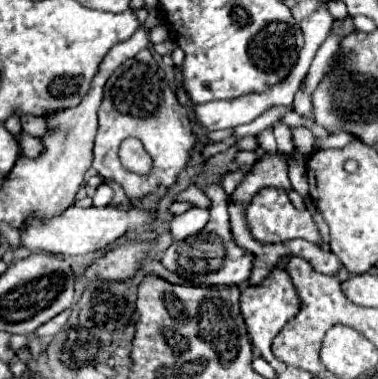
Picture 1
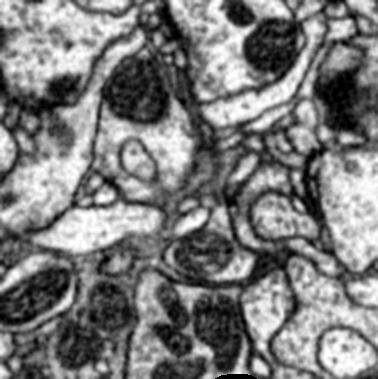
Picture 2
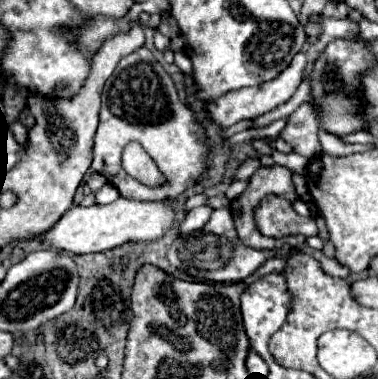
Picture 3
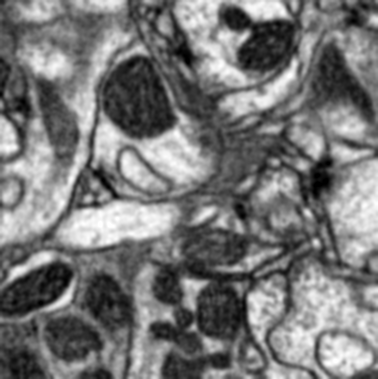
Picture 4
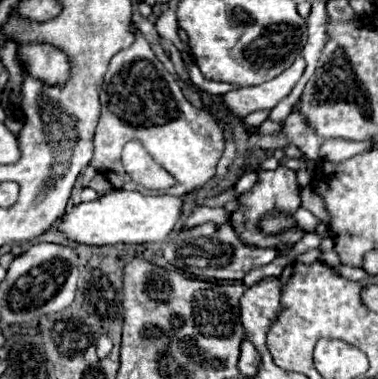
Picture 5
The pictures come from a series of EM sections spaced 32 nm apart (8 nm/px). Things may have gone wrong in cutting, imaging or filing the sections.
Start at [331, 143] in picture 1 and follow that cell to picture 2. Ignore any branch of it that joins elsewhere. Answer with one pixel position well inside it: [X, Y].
[351, 138]

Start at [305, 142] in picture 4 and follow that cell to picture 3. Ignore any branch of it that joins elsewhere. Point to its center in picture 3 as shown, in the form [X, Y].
[302, 134]

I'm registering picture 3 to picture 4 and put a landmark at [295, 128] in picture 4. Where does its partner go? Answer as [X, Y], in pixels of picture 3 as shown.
[290, 128]

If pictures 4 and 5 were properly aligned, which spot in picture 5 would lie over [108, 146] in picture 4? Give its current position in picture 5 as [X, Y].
[110, 141]

